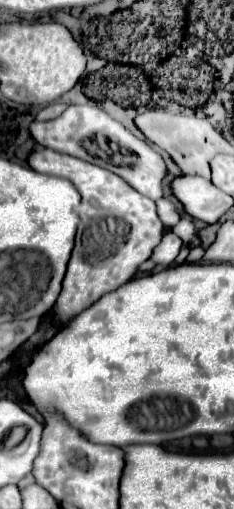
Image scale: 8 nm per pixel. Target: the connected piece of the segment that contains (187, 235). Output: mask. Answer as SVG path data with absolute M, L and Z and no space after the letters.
M182 218L182 220L180 220L180 240L184 242L182 256L186 256L188 248L192 246L192 242L194 242L196 238L198 238L198 230L196 230L194 222L192 222L192 220L186 220L186 218Z

